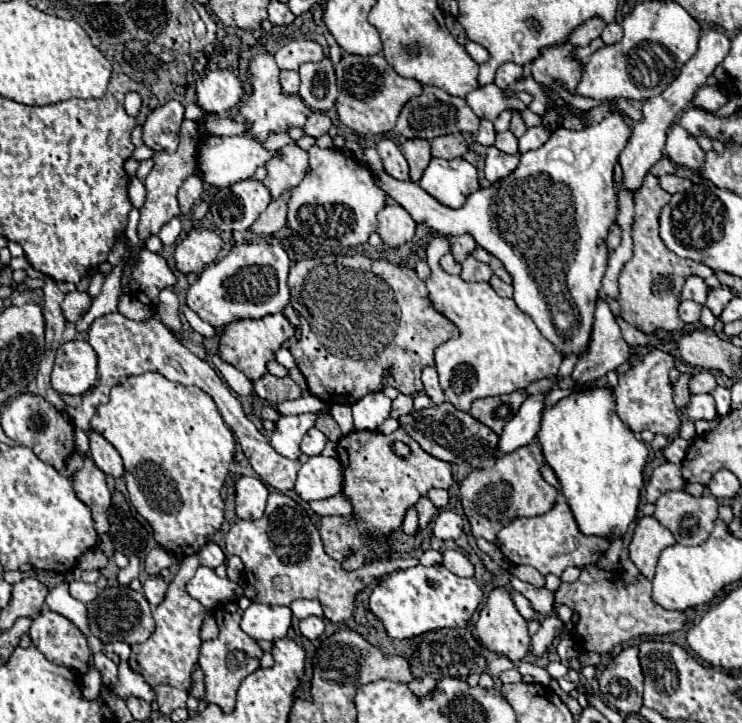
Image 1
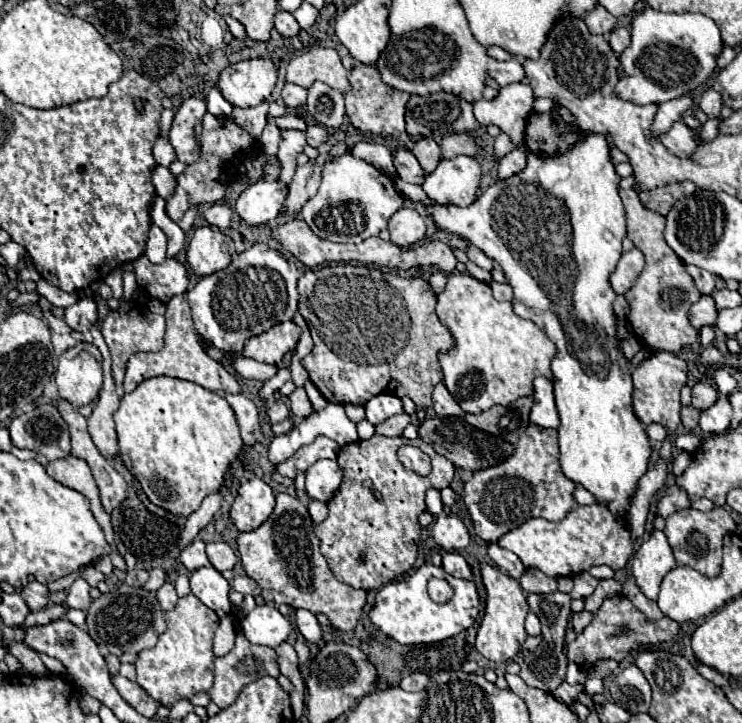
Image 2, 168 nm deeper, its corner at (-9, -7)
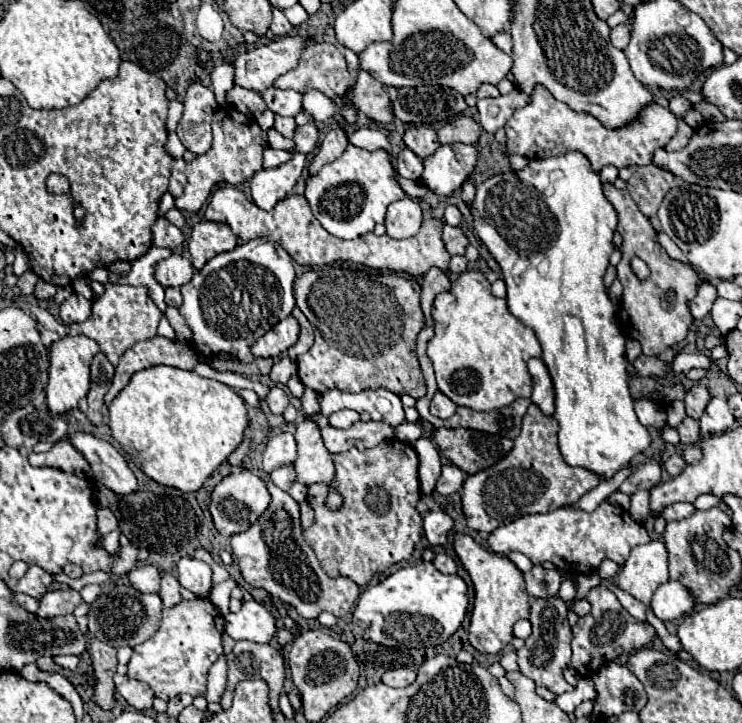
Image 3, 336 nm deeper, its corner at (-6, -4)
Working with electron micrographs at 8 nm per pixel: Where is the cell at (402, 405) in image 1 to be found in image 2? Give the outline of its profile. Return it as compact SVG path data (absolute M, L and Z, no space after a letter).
M400 413L400 415L386 419L382 425L376 425L376 433L386 435L386 437L398 437L398 435L402 435L402 431L408 423L412 423L412 417L408 413Z

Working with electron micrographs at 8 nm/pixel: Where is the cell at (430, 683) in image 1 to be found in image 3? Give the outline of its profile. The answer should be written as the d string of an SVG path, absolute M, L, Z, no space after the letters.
M395 668L395 670L387 670L383 674L383 682L393 688L409 686L409 684L413 684L413 680L415 680L415 672L409 668Z

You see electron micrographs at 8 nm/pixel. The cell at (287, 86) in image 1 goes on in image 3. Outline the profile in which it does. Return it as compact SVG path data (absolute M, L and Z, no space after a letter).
M267 88L263 92L263 100L267 108L277 116L295 116L301 112L301 94L295 90L279 90L279 88Z

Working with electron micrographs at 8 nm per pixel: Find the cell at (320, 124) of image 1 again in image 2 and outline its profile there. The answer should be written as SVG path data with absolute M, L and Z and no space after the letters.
M308 125L306 137L308 137L308 145L320 147L324 141L328 141L328 131L322 125Z

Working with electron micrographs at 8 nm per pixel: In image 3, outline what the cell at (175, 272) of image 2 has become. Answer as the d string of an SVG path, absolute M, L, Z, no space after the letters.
M171 254L169 258L161 260L155 266L155 278L163 288L167 288L167 286L179 288L179 286L187 284L193 278L193 272L195 272L193 264L181 254Z

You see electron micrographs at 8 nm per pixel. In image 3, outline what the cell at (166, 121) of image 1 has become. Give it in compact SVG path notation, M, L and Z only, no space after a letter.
M193 82L187 88L185 112L177 126L177 136L183 146L195 154L205 154L211 148L211 120L219 102L215 92L201 82Z

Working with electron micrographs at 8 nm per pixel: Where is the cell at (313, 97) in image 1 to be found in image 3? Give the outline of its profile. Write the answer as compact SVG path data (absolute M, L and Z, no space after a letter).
M309 90L303 96L303 110L313 116L315 122L327 122L335 112L337 104L319 90Z

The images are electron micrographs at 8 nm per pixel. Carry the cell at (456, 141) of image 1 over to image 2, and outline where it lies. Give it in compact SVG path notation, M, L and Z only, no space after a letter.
M456 133L456 135L444 137L440 143L440 149L442 149L444 159L454 159L458 155L470 155L472 157L478 151L474 139L468 133Z

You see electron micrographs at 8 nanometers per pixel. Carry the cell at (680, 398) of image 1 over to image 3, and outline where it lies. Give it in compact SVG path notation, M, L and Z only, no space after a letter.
M685 418L677 428L681 436L681 444L697 444L699 442L699 422L693 418Z

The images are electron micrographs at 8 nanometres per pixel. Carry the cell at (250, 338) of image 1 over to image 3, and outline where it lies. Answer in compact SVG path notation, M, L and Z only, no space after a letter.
M287 316L283 322L273 326L263 338L251 346L253 356L261 358L277 358L287 352L299 338L299 322L293 316Z

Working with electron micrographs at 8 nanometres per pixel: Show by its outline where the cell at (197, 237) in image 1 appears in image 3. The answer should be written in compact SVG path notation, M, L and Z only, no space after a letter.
M201 220L193 226L191 238L189 238L189 254L191 262L197 270L201 270L207 260L221 252L229 252L237 246L237 238L233 236L231 228L223 222L207 222Z

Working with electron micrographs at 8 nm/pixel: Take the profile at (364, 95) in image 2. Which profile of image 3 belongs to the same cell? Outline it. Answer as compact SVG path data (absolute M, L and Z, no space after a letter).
M365 70L357 72L355 82L355 106L359 112L369 116L371 120L379 124L387 124L393 120L393 108L391 108L391 96L389 90L395 90L391 86L381 84Z

